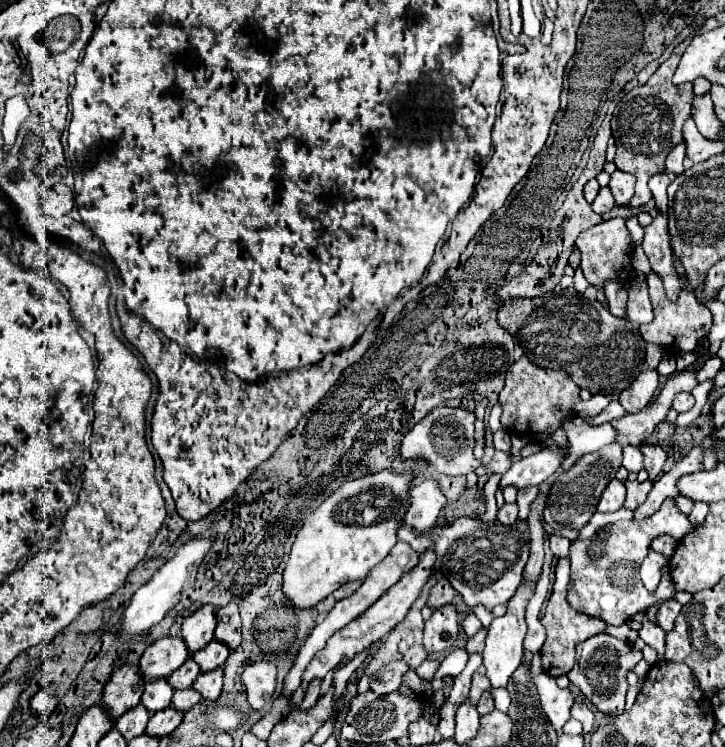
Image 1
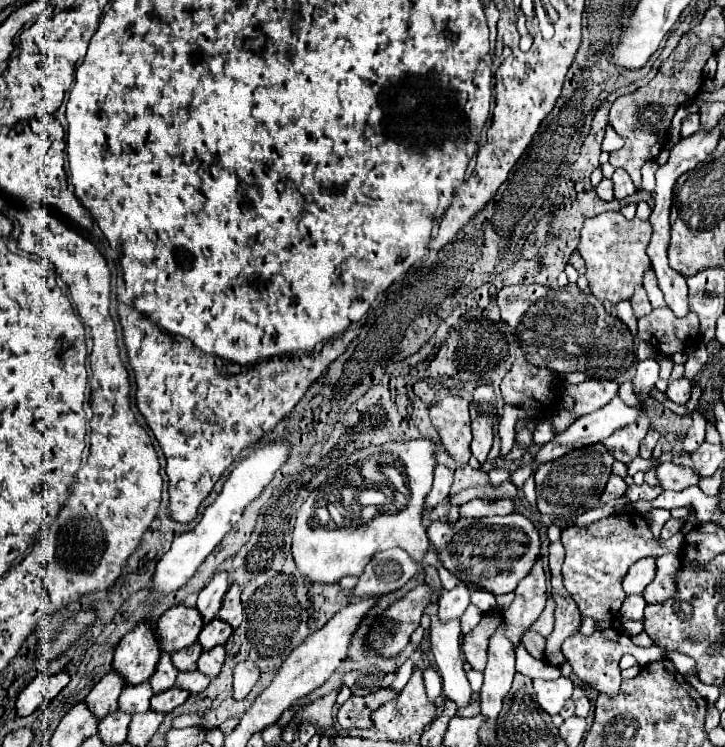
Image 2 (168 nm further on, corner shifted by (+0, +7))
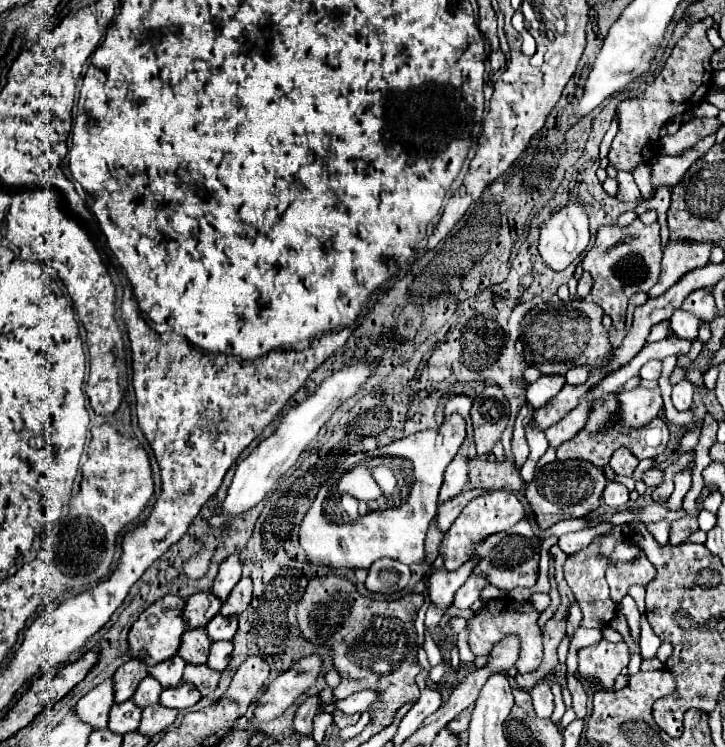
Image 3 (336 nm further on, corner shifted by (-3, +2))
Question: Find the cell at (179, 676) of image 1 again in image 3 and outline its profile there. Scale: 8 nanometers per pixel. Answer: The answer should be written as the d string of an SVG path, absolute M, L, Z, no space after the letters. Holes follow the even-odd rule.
M192 628L186 630L182 636L182 644L178 654L188 662L188 664L204 664L208 658L210 650L210 638L204 628Z

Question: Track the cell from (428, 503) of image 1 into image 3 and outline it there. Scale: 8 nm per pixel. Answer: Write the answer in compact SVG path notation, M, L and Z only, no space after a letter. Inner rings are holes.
M456 454L444 474L440 502L446 502L446 500L458 496L466 484L468 484L468 456Z

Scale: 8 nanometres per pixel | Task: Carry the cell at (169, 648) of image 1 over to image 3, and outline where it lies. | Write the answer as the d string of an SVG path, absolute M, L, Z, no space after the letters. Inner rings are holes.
M206 590L206 592L198 592L186 600L182 616L184 616L188 628L194 628L194 626L204 628L210 622L210 618L220 612L220 608L222 608L222 602L218 598L214 598L214 594L210 590Z

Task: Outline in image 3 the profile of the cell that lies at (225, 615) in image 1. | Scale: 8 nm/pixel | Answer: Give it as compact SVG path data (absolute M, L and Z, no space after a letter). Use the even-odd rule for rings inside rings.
M242 578L242 580L234 586L234 590L230 592L228 600L222 604L220 614L224 614L224 616L242 614L242 612L248 608L250 600L252 600L252 580L250 580L250 578Z

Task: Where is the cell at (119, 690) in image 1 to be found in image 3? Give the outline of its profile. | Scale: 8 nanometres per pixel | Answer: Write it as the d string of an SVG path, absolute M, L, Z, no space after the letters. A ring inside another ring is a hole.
M170 598L156 600L150 608L146 608L140 618L134 622L128 642L130 642L130 656L146 662L148 666L156 666L168 658L172 658L180 648L180 638L186 630L186 622L182 618L182 610L170 610Z

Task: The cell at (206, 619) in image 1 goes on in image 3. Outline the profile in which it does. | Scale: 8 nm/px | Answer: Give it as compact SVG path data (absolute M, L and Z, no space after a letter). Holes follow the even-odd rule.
M230 554L228 558L222 560L220 564L220 572L214 580L214 588L212 592L220 598L220 600L226 600L228 594L232 592L232 588L238 584L242 576L242 562L240 562L240 556L238 554Z

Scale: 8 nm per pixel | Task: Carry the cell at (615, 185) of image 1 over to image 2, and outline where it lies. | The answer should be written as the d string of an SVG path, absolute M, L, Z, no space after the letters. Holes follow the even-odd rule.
M615 169L613 173L613 183L615 183L615 199L625 199L629 195L633 195L637 189L629 177L629 173L625 169Z

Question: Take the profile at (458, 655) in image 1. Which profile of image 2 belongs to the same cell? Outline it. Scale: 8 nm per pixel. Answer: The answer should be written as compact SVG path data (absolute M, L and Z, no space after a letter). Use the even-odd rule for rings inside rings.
M425 669L423 677L425 677L425 689L427 689L427 697L429 697L431 701L437 701L439 693L443 691L443 685L441 685L441 677L439 677L439 673L437 673L435 669Z

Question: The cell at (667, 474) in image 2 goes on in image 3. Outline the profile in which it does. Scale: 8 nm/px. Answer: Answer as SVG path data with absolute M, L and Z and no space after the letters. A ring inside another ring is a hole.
M650 468L650 470L646 470L646 472L642 474L642 482L644 482L646 486L650 486L650 488L660 486L662 480L664 480L664 474L662 474L662 470L658 470L658 468Z

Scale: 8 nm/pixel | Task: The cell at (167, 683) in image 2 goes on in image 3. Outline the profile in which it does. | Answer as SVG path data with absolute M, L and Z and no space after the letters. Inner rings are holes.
M176 654L174 658L168 658L168 662L160 662L160 666L150 666L148 672L152 678L156 678L162 684L162 688L174 688L182 680L184 666L186 666L184 658Z

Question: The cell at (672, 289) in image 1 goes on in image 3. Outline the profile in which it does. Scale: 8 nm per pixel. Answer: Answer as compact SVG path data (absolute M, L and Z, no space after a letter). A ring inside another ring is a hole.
M676 310L670 318L670 326L678 338L694 340L698 336L698 318L694 314L686 314L684 310Z

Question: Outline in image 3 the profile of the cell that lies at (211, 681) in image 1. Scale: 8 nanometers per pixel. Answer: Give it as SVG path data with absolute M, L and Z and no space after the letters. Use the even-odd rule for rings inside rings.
M212 642L210 648L210 656L208 656L208 666L212 666L212 670L222 672L228 662L230 662L230 652L232 652L232 642Z

